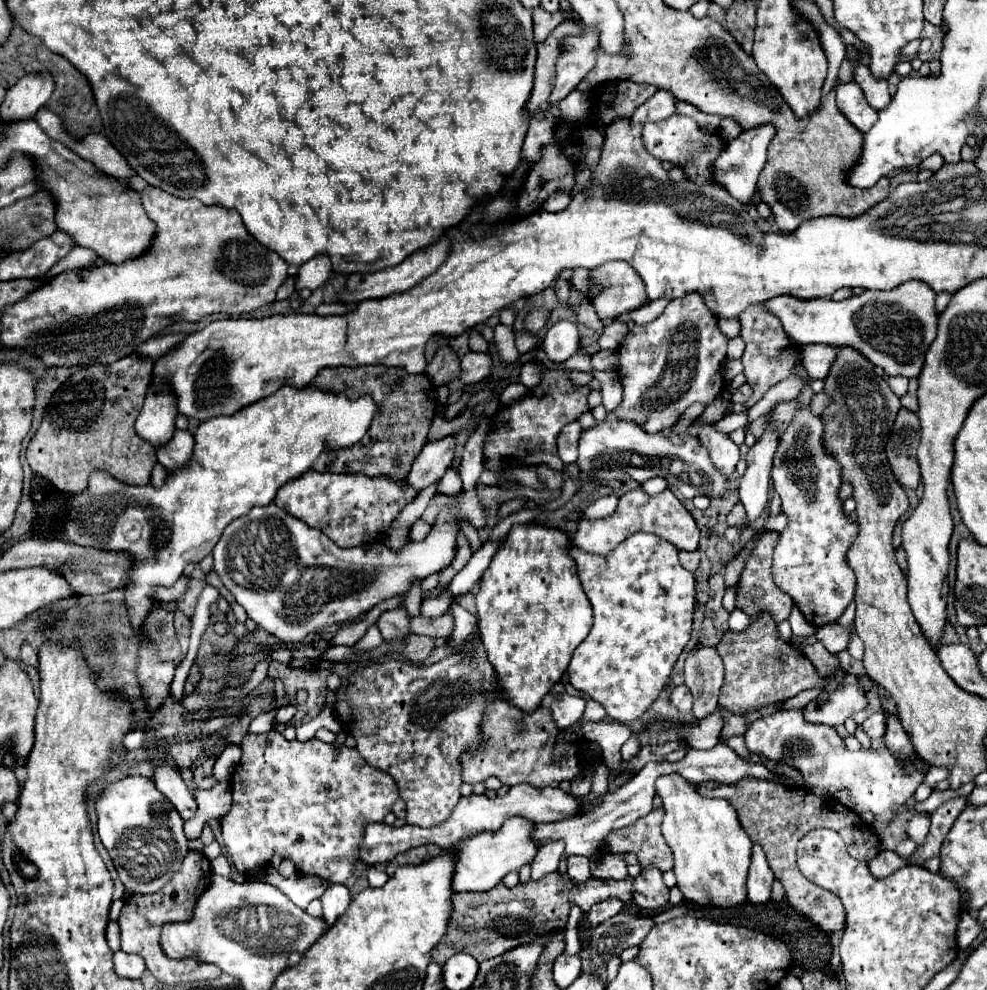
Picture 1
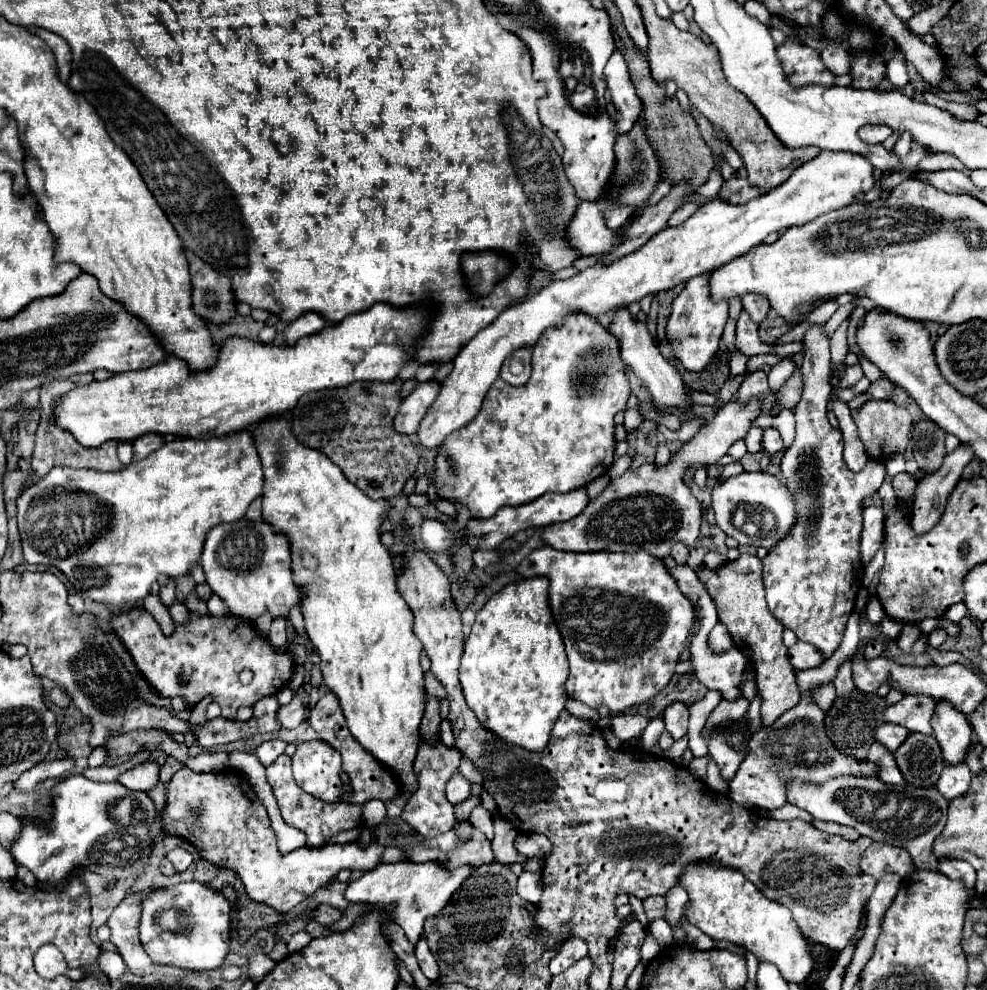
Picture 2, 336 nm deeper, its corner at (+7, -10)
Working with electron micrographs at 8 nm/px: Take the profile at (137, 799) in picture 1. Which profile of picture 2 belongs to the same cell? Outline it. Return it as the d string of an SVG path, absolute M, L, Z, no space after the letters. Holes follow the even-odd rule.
M70 775L64 781L60 781L60 785L54 787L54 819L44 825L26 823L22 827L20 837L14 841L12 855L14 855L14 861L28 867L38 881L62 881L72 873L74 865L86 865L90 871L108 875L114 879L138 877L150 865L150 855L154 849L150 827L156 821L156 817L158 817L156 805L144 791L126 789L118 781L96 783L86 779L84 775ZM118 801L126 801L126 825L120 825L118 821L114 821L108 811Z

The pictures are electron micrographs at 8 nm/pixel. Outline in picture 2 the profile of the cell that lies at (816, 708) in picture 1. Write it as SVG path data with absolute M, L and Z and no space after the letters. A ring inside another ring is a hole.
M914 693L914 695L904 695L898 703L884 707L882 719L888 723L902 725L912 733L918 731L924 735L932 735L930 727L932 711L934 711L934 699L928 695Z

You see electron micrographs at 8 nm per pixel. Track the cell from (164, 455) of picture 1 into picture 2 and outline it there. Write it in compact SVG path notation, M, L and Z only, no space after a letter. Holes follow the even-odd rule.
M146 433L146 435L138 437L136 441L132 441L132 445L134 445L134 459L142 461L150 453L154 453L156 449L160 449L164 445L164 439L158 433Z

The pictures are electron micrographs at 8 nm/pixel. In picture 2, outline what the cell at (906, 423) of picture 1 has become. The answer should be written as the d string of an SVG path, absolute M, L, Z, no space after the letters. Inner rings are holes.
M918 421L910 433L910 449L914 451L916 463L926 473L938 471L944 459L944 431L932 421Z

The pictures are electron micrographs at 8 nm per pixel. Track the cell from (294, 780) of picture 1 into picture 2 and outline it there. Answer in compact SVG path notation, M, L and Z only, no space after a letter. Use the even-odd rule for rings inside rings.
M280 755L272 765L268 765L266 767L266 777L268 777L268 783L270 783L272 791L280 793L282 819L286 819L286 823L300 829L302 833L306 833L306 847L310 847L310 849L322 847L330 837L338 835L340 831L354 829L354 827L362 825L362 821L364 821L362 819L362 805L346 803L346 801L326 803L326 801L320 801L320 799L308 795L306 791L302 791L296 785L296 781L292 779L292 767L288 763L288 755Z

